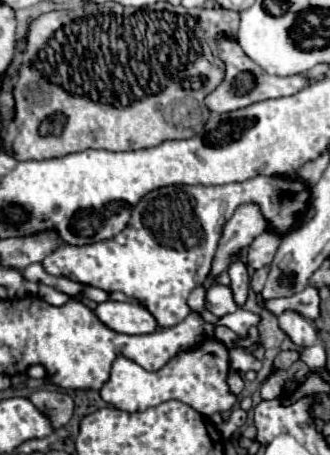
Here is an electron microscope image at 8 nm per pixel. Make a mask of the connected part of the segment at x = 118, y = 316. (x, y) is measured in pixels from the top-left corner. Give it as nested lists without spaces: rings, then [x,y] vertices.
[[[101,302],[93,310],[95,316],[111,330],[121,334],[149,334],[157,330],[155,318],[135,302]]]

